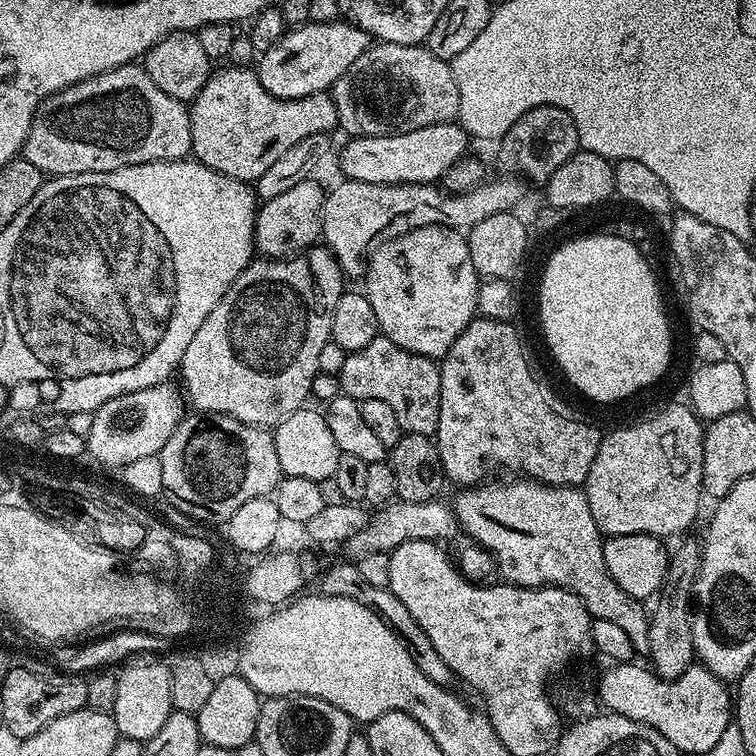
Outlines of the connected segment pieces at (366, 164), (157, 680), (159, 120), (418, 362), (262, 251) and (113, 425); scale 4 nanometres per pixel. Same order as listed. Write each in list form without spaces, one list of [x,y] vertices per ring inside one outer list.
[[[451,122],[386,136],[353,136],[344,141],[340,168],[347,179],[375,184],[435,185],[443,181],[446,170],[450,170],[450,166],[457,164],[469,151],[470,137],[459,123]]]
[[[148,658],[144,661],[146,661],[145,664],[132,662],[119,669],[116,678],[118,690],[111,711],[117,733],[123,739],[141,742],[154,738],[154,734],[158,734],[158,730],[162,730],[166,718],[170,718],[170,714],[174,710],[170,698],[171,667],[167,663],[164,665],[160,658]]]
[[[139,63],[123,64],[114,70],[106,70],[97,76],[80,80],[77,84],[63,88],[61,92],[51,93],[36,109],[36,116],[32,119],[28,137],[24,140],[22,156],[23,159],[30,161],[34,166],[38,166],[38,170],[48,178],[53,176],[73,176],[83,172],[109,172],[110,170],[124,168],[127,164],[145,164],[146,162],[158,162],[159,160],[183,160],[192,151],[188,109],[189,105],[185,101],[170,98],[170,94],[165,94],[164,91],[158,90],[158,86],[154,86],[154,81],[150,78],[150,74],[146,74]]]
[[[381,334],[370,342],[370,346],[348,353],[339,377],[343,395],[358,401],[378,398],[378,402],[391,406],[401,433],[413,432],[423,436],[435,433],[440,413],[440,369],[435,359],[402,350],[402,346]]]
[[[312,178],[298,182],[298,186],[290,186],[278,198],[270,198],[259,205],[254,226],[254,248],[261,257],[270,260],[282,260],[307,252],[321,239],[324,227],[324,198],[326,188],[315,184]]]
[[[157,382],[146,390],[134,390],[118,398],[110,398],[110,402],[91,413],[92,425],[86,429],[87,455],[108,470],[123,470],[138,458],[159,456],[162,446],[166,446],[166,438],[174,434],[185,412],[181,389],[164,382]]]

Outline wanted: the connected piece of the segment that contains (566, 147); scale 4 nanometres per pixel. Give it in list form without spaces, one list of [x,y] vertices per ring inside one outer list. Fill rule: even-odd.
[[[543,104],[526,110],[526,114],[522,114],[510,130],[506,130],[498,142],[497,148],[500,149],[496,152],[496,160],[504,171],[501,173],[515,174],[525,181],[533,180],[537,186],[543,186],[548,183],[550,174],[554,174],[554,170],[558,170],[558,166],[562,166],[562,162],[570,159],[580,147],[578,128],[574,126],[571,112]]]

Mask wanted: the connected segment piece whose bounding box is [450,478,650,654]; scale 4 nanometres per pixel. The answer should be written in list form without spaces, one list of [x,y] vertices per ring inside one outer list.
[[[527,478],[508,479],[512,480],[505,484],[481,482],[457,491],[460,493],[456,501],[451,501],[450,507],[456,513],[456,521],[460,523],[461,529],[465,533],[468,531],[475,543],[496,557],[499,575],[507,583],[516,584],[519,588],[565,588],[580,599],[593,620],[615,622],[629,636],[637,654],[647,653],[650,646],[649,609],[641,601],[626,594],[626,590],[622,590],[622,586],[610,578],[604,557],[605,537],[594,522],[594,514],[590,514],[590,502],[586,502],[583,490],[579,487],[555,488],[553,484],[540,484],[537,480]]]

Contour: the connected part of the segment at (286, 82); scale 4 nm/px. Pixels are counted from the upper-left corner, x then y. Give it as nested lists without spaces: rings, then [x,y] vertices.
[[[343,19],[331,20],[329,24],[313,24],[307,22],[299,27],[289,27],[280,41],[263,52],[255,65],[256,77],[262,82],[262,86],[273,98],[283,100],[297,100],[306,98],[310,94],[328,92],[336,80],[342,78],[342,74],[349,70],[351,64],[364,51],[370,47],[370,37],[367,32],[356,27],[351,22]]]

